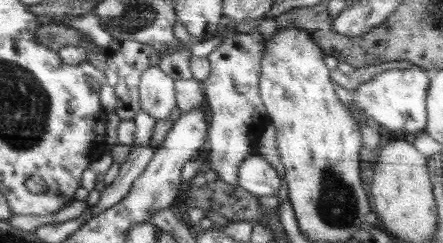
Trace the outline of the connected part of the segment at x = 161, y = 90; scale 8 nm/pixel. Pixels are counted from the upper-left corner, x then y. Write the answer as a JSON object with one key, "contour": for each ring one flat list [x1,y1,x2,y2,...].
{"contour":[[159,66,144,70,139,84,140,109,157,120,170,117,174,107,177,107,175,83]]}

